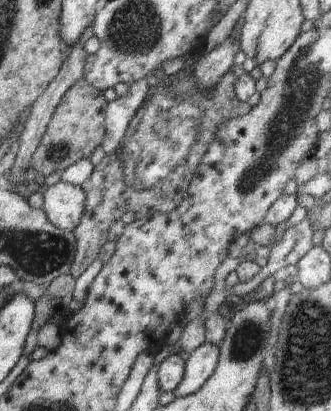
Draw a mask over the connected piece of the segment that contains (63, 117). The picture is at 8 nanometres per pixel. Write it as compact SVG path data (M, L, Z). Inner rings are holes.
M85 77L74 82L65 91L33 154L31 166L37 170L39 178L49 176L51 172L63 172L81 159L90 160L93 151L101 146L104 140L104 112L108 104L103 91L91 86Z

